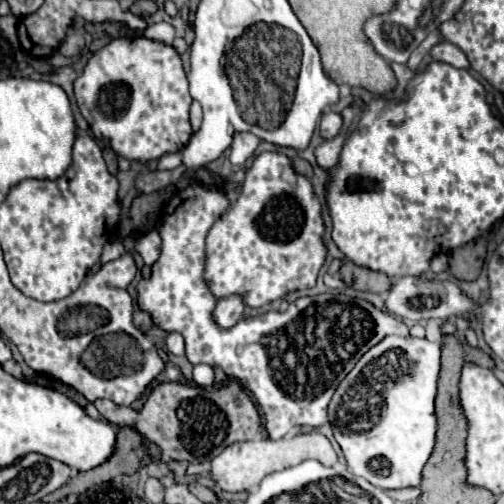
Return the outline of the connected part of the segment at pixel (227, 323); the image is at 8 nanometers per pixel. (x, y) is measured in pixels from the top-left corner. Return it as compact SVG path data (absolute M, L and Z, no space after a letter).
M235 293L235 297L223 297L219 303L217 303L217 309L215 309L215 319L221 327L233 327L241 315L243 315L243 297L239 297Z

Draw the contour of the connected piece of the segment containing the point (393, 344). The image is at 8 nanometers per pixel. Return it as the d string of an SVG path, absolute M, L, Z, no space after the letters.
M385 337L357 361L335 389L329 421L347 467L381 489L417 487L433 451L437 417L435 393L441 345L417 337Z

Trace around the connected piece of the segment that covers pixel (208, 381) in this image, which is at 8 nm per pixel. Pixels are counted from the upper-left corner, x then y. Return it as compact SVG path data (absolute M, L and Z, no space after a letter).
M195 365L193 381L199 387L211 387L213 385L213 367L209 367L209 365Z

